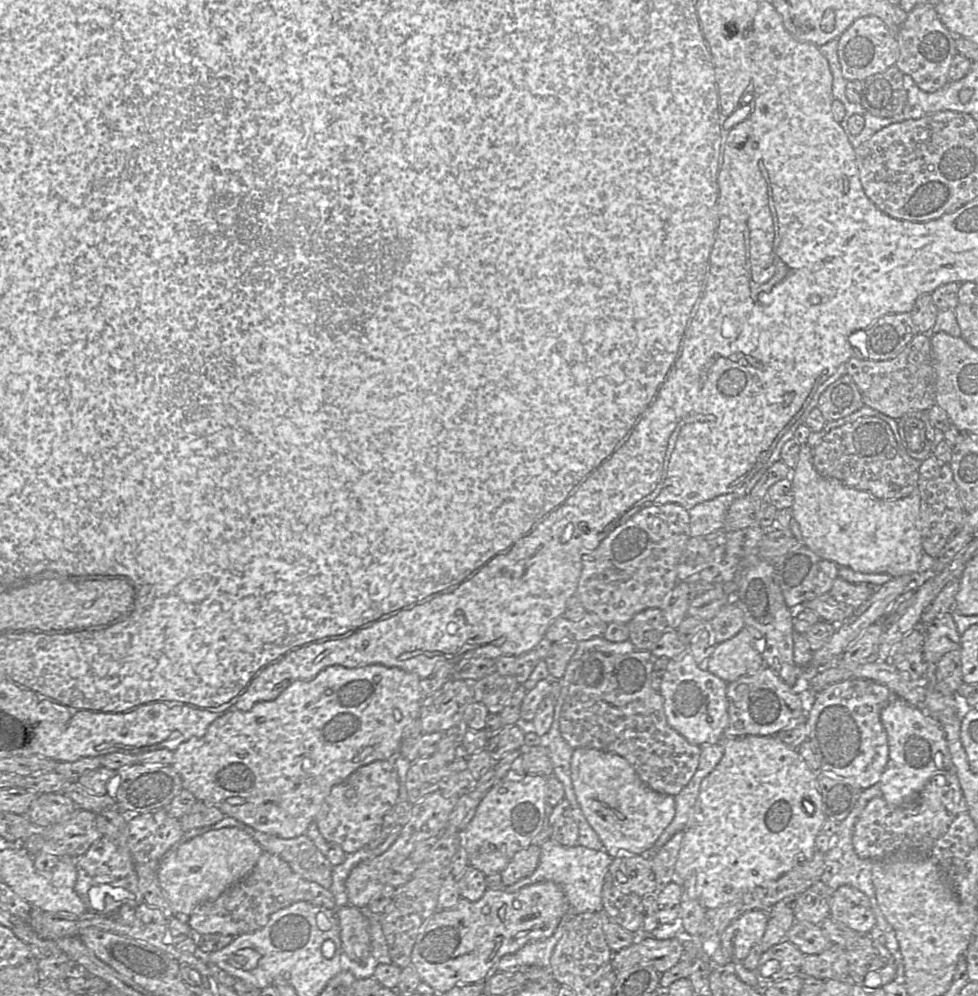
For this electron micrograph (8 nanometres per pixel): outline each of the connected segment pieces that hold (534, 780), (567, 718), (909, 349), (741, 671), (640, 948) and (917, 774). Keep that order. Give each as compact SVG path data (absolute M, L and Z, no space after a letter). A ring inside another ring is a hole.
M526 774L523 778L501 780L488 791L471 822L461 831L461 847L468 853L470 866L486 876L500 873L518 851L532 844L544 824L547 779Z
M647 650L629 654L606 654L590 651L580 658L576 676L570 683L560 716L560 732L574 749L594 748L616 753L625 758L640 779L652 790L675 796L691 780L697 770L701 747L689 743L668 725L663 707L663 697L651 687L651 674L655 658Z
M918 333L897 356L889 360L865 360L852 356L845 363L847 374L857 385L865 406L897 420L911 411L928 411L936 404L936 373L930 336L931 334Z
M745 626L731 639L717 644L712 655L699 667L730 683L767 666L756 648L755 638Z
M635 934L635 942L613 953L611 968L619 972L634 965L649 965L662 974L680 961L682 953L678 937L656 939L651 934Z
M896 697L882 709L880 719L887 733L889 759L879 784L882 797L888 804L892 806L911 804L938 771L946 770L956 774L944 731L926 711Z

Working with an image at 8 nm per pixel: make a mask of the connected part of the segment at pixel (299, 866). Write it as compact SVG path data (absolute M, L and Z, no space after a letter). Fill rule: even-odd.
M226 816L209 826L211 830L224 827L237 827L249 834L263 849L284 860L302 878L316 882L329 889L332 884L333 866L315 843L305 834L296 838L281 838L248 826L241 821Z

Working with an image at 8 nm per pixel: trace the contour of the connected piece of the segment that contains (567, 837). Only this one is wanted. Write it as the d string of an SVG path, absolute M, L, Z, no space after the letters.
M564 797L550 816L551 839L560 845L573 847L579 845L579 828L572 807Z

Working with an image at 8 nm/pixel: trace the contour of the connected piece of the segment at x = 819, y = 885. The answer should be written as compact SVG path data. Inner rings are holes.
M819 880L799 894L793 901L793 913L797 921L819 924L830 916L830 897L833 891Z

